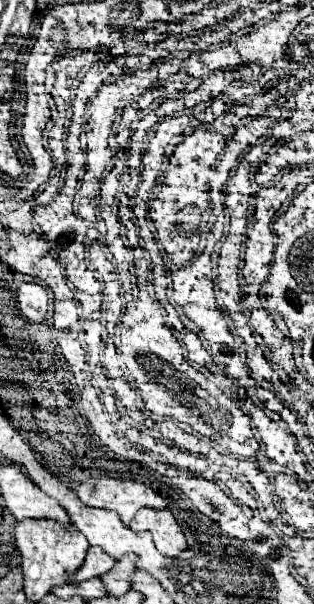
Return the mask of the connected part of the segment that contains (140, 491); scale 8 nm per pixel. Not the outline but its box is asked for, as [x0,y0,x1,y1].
[76,478,166,524]

